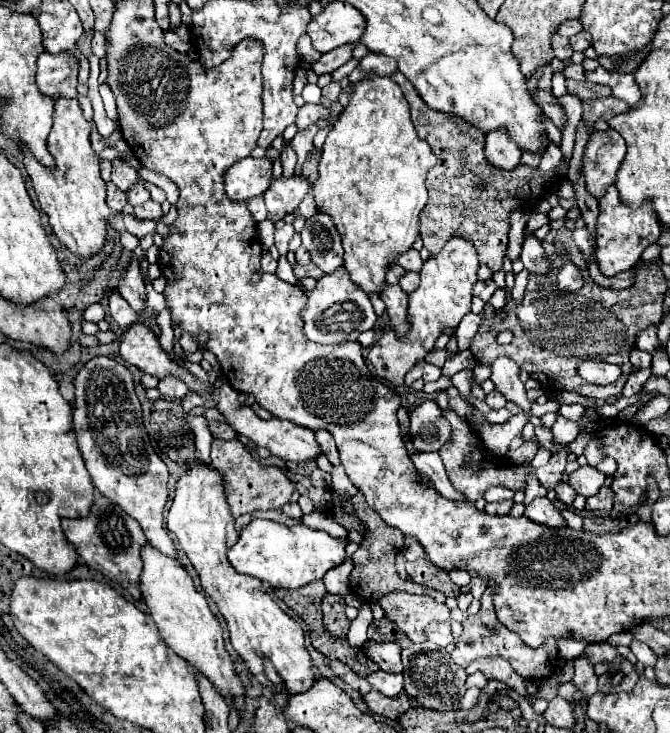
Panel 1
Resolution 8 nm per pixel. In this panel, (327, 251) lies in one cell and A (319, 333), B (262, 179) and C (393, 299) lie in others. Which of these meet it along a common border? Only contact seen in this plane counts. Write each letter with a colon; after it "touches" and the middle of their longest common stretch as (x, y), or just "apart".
A: touches (334, 269)
B: apart
C: apart

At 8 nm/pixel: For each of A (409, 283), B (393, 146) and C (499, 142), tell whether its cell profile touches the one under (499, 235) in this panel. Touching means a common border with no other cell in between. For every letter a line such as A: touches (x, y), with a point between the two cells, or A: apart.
A: apart
B: touches (421, 139)
C: touches (491, 162)

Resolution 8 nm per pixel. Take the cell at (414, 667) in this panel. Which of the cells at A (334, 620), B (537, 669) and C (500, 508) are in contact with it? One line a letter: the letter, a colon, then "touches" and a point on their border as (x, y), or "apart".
A: apart
B: touches (454, 661)
C: apart

